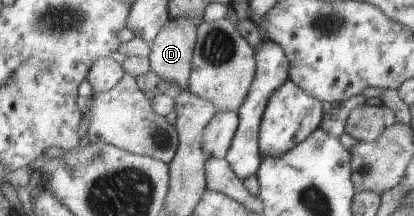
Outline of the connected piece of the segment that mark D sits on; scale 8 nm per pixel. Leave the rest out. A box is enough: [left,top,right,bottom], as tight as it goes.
[151,18,198,90]

